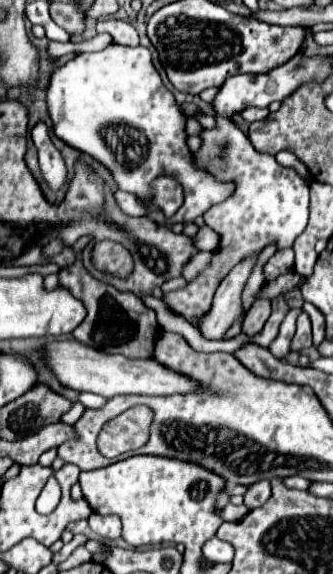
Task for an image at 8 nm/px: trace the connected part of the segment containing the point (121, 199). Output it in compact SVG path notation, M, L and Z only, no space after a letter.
M116 191L114 197L116 197L118 207L120 207L124 213L134 215L134 217L142 217L142 215L146 215L146 203L138 201L134 195L124 193L124 191Z

